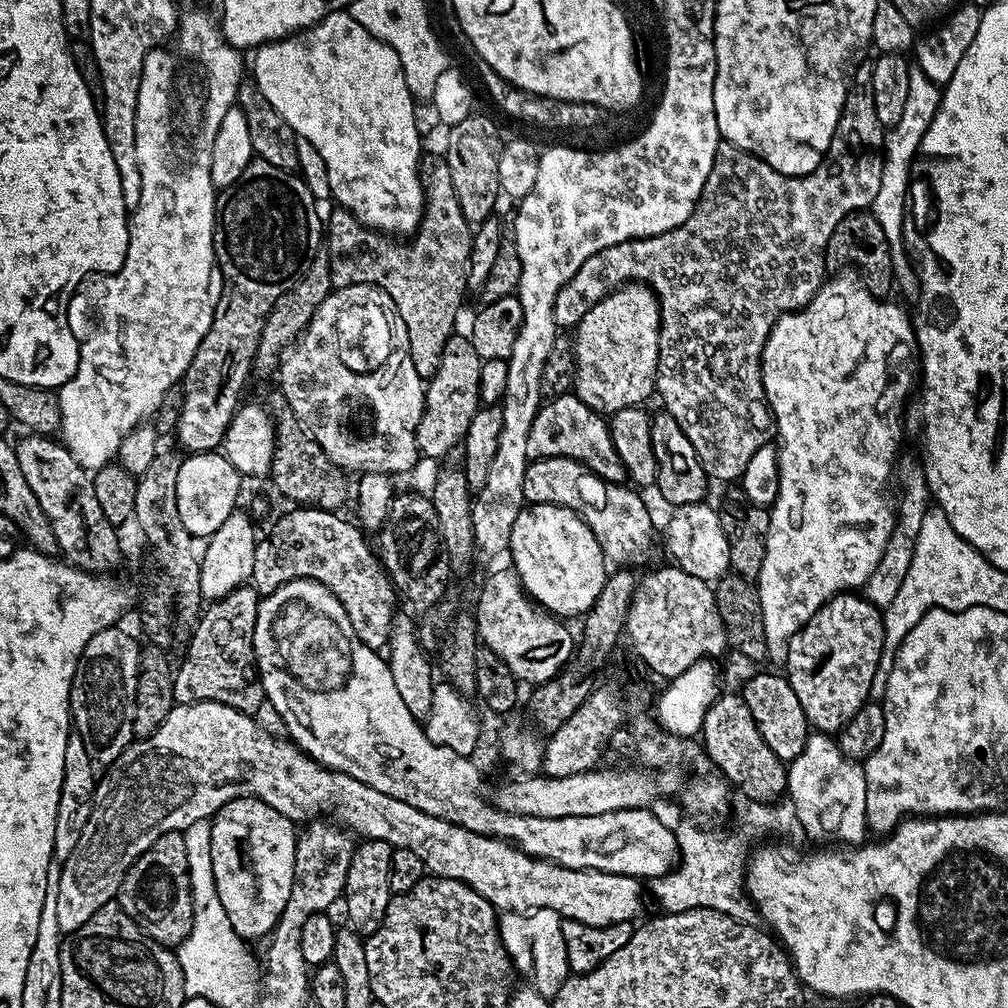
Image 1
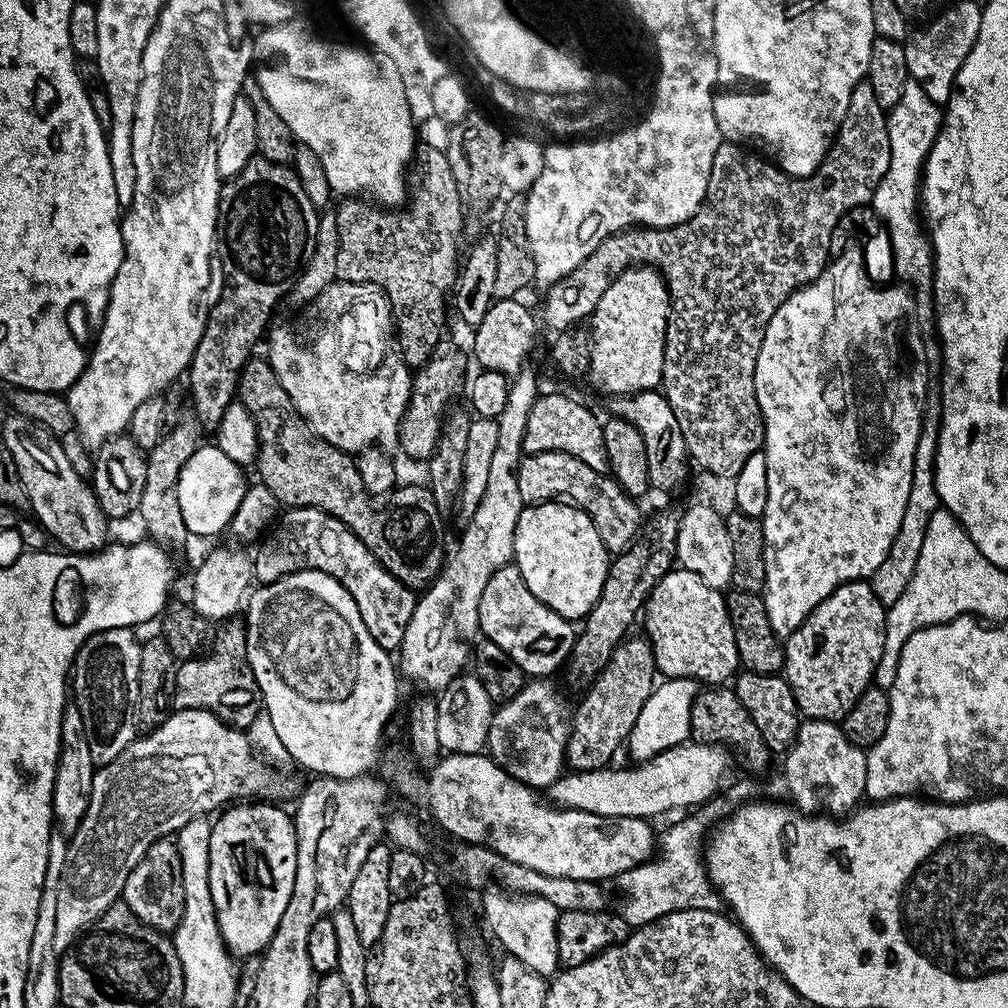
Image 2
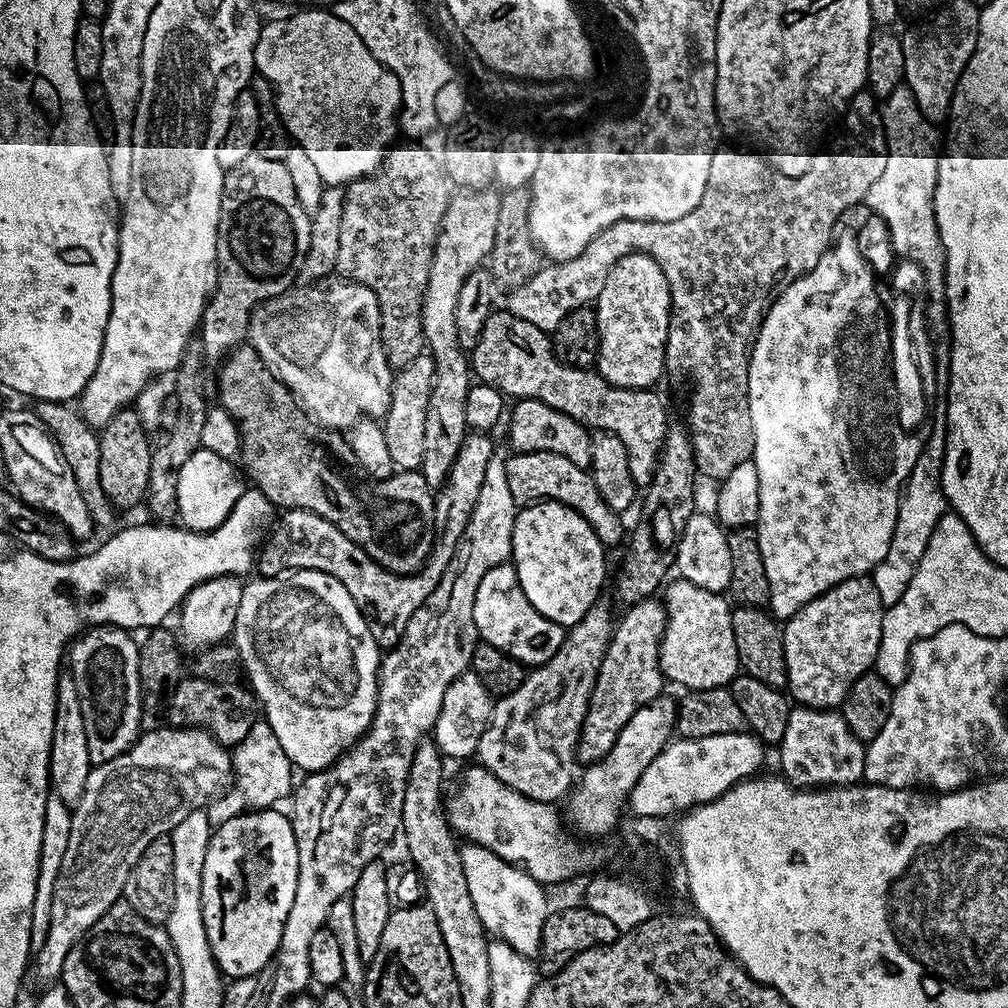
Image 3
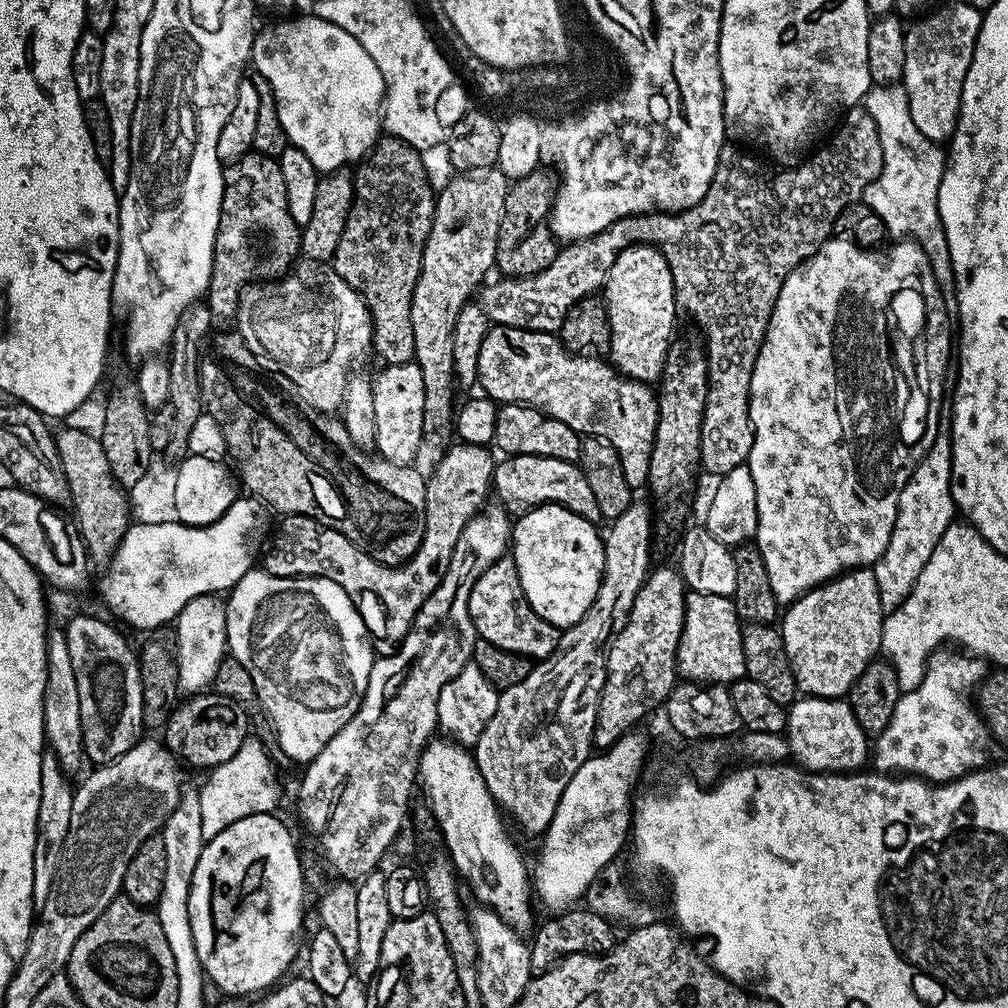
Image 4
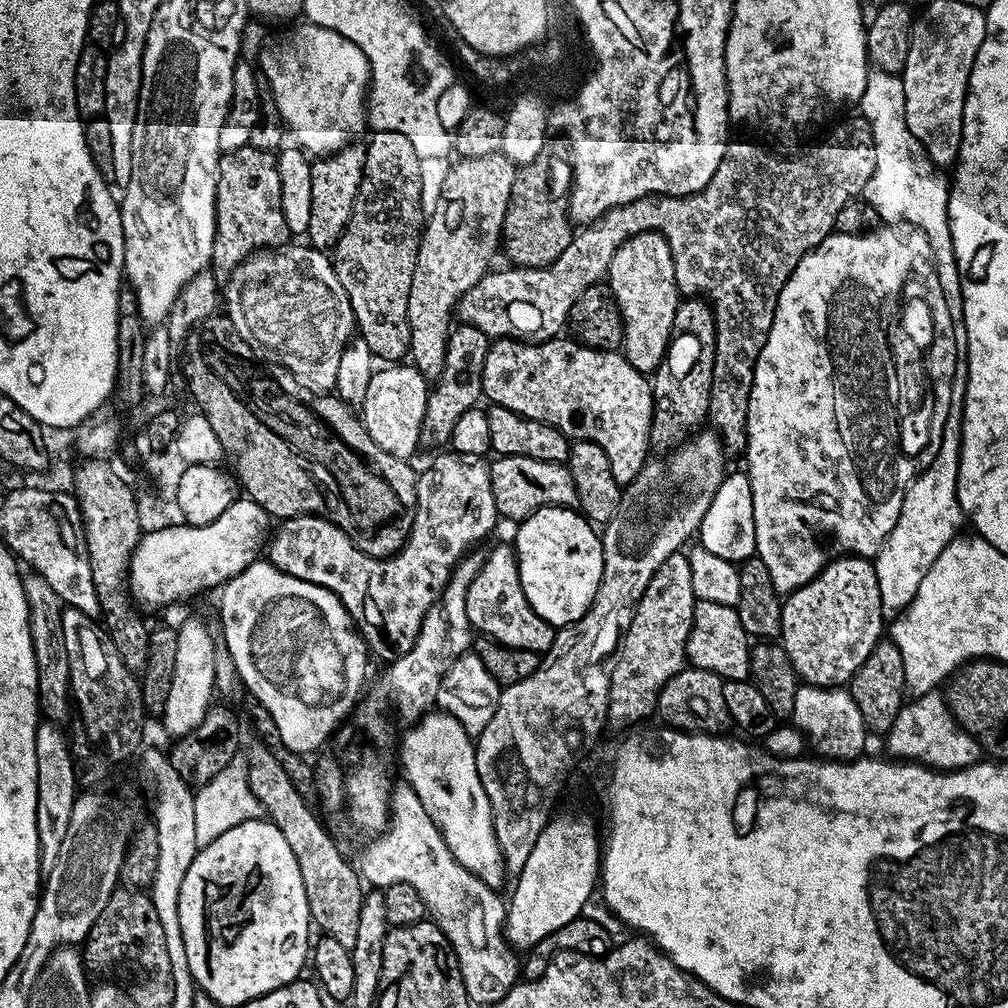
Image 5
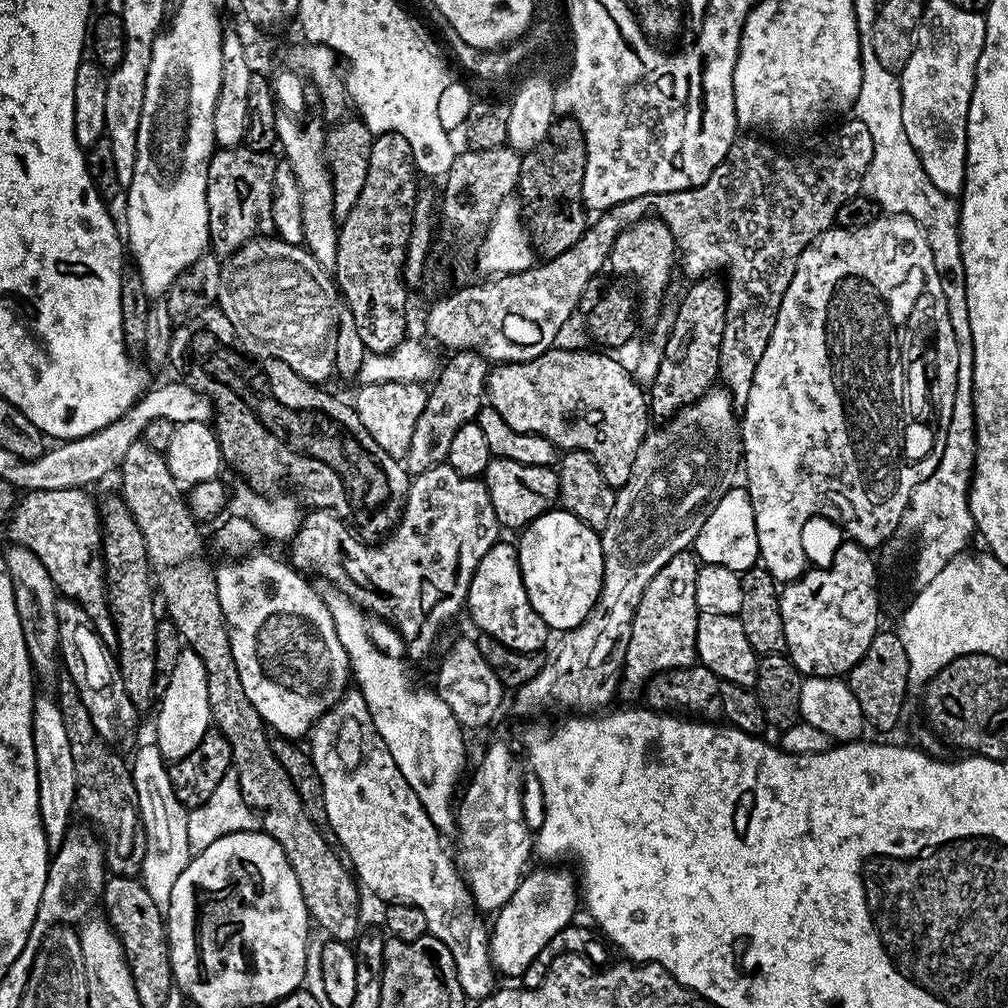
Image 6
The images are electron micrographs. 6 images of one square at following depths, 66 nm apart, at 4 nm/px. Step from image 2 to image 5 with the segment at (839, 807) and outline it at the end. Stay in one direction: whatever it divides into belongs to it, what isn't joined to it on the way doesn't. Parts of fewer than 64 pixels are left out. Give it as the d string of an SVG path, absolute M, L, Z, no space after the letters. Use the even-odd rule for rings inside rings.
M804 684L794 694L791 723L804 733L807 743L817 748L821 757L830 760L854 760L864 748L864 719L854 698L843 687L815 688Z

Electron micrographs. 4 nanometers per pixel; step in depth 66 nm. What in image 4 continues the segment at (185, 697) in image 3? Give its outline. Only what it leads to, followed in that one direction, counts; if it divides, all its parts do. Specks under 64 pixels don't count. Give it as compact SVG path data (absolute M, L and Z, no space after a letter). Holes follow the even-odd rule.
M215 694L189 695L185 704L171 709L162 740L177 761L211 770L226 763L236 754L243 740L250 735L247 712L230 697Z

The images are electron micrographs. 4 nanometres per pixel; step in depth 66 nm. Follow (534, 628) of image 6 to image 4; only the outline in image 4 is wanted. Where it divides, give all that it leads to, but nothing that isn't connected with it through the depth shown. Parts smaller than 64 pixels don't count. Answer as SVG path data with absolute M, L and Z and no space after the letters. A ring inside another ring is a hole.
M505 554L470 590L470 618L476 628L477 637L486 642L494 642L507 652L516 652L539 662L549 656L558 646L560 632L550 622L546 622L528 604L526 594L520 585L516 562L511 555Z

